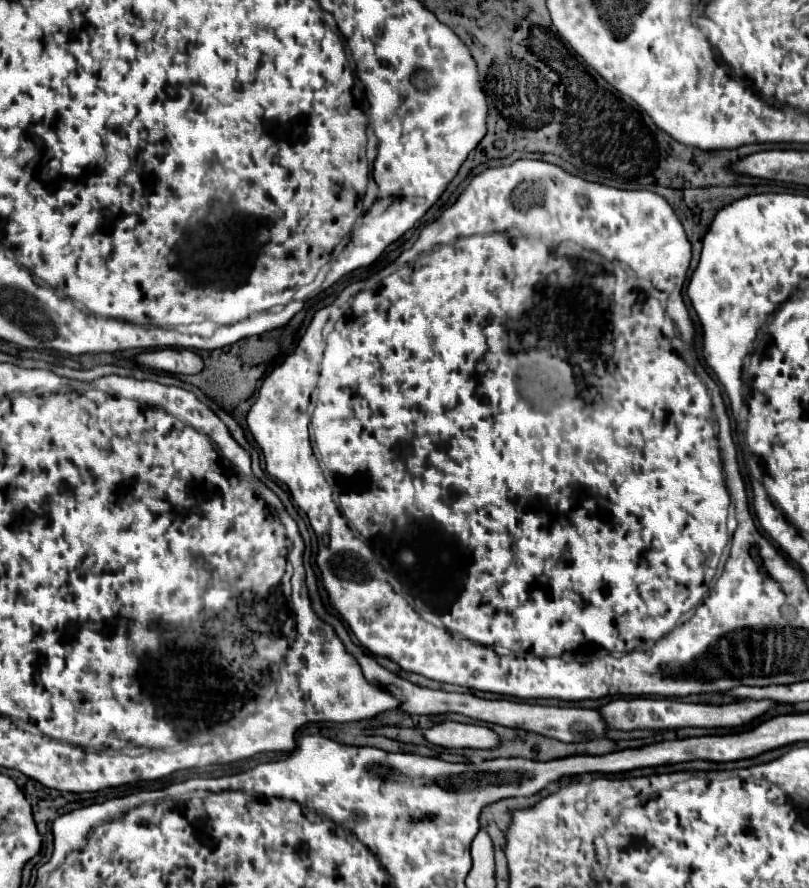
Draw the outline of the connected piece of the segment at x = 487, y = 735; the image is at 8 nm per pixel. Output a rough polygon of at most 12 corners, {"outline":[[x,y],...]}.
{"outline":[[444,721],[422,731],[440,747],[494,749],[486,725]]}

